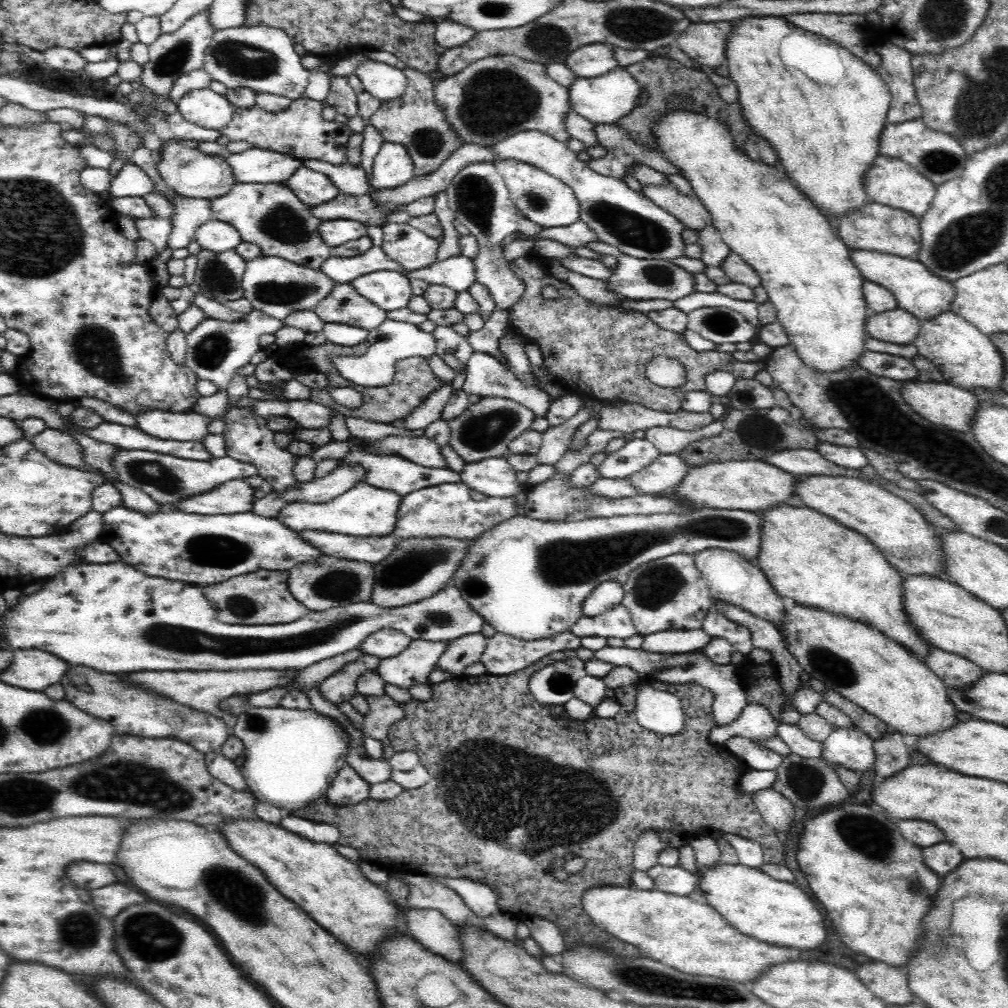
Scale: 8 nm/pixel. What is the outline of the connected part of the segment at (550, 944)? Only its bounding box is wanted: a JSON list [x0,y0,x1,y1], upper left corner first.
[521,917,566,957]

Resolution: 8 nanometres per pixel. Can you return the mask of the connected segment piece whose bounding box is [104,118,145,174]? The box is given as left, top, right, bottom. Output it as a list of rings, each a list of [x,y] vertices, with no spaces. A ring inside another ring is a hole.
[[[104,118],[106,121],[106,132],[104,135],[110,141],[110,150],[112,155],[112,164],[109,166],[109,173],[116,174],[125,164],[132,162],[132,155],[138,148],[145,147],[143,136],[138,134],[131,124],[114,120],[113,118]]]

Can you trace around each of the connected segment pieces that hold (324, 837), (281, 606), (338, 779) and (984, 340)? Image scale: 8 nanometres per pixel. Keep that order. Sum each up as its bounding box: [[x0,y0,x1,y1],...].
[[280,814,339,846],[203,569,309,625],[325,764,371,805],[913,310,1006,395]]

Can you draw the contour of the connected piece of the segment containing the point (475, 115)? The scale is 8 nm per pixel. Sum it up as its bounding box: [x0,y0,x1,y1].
[435,55,570,146]

